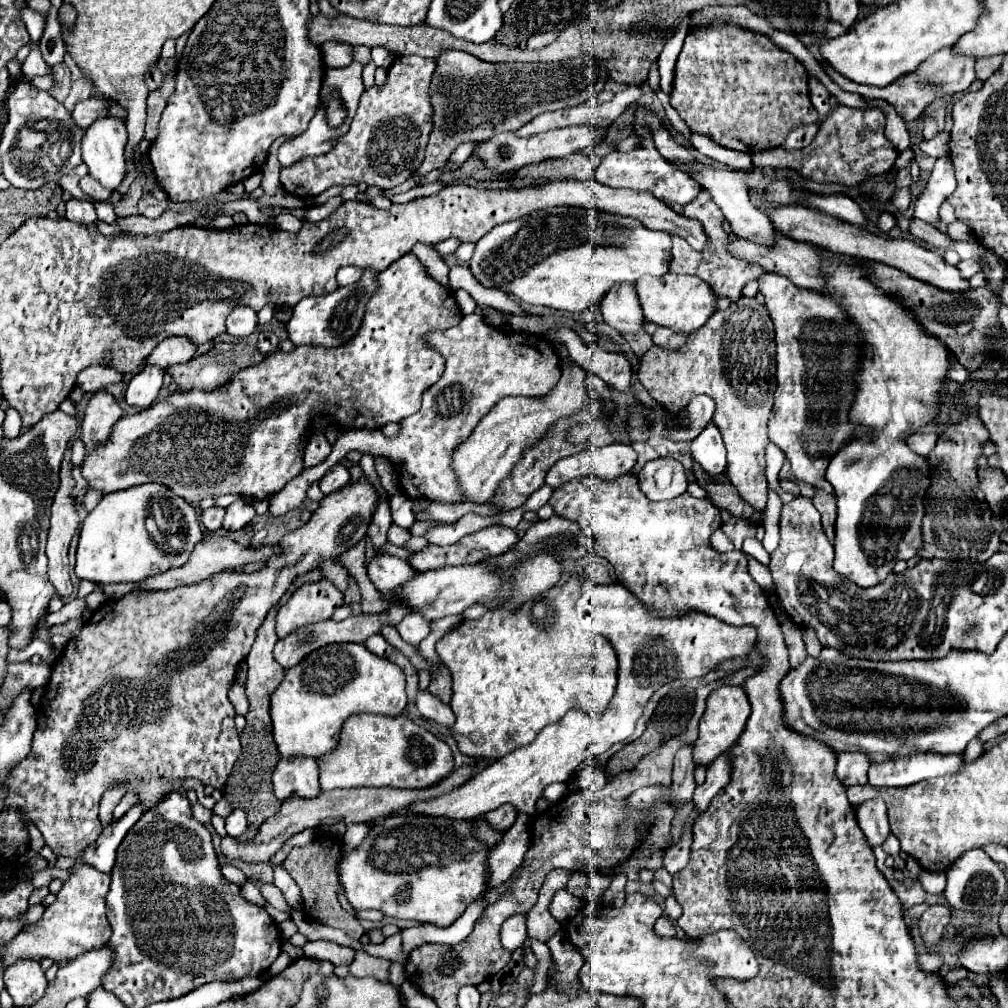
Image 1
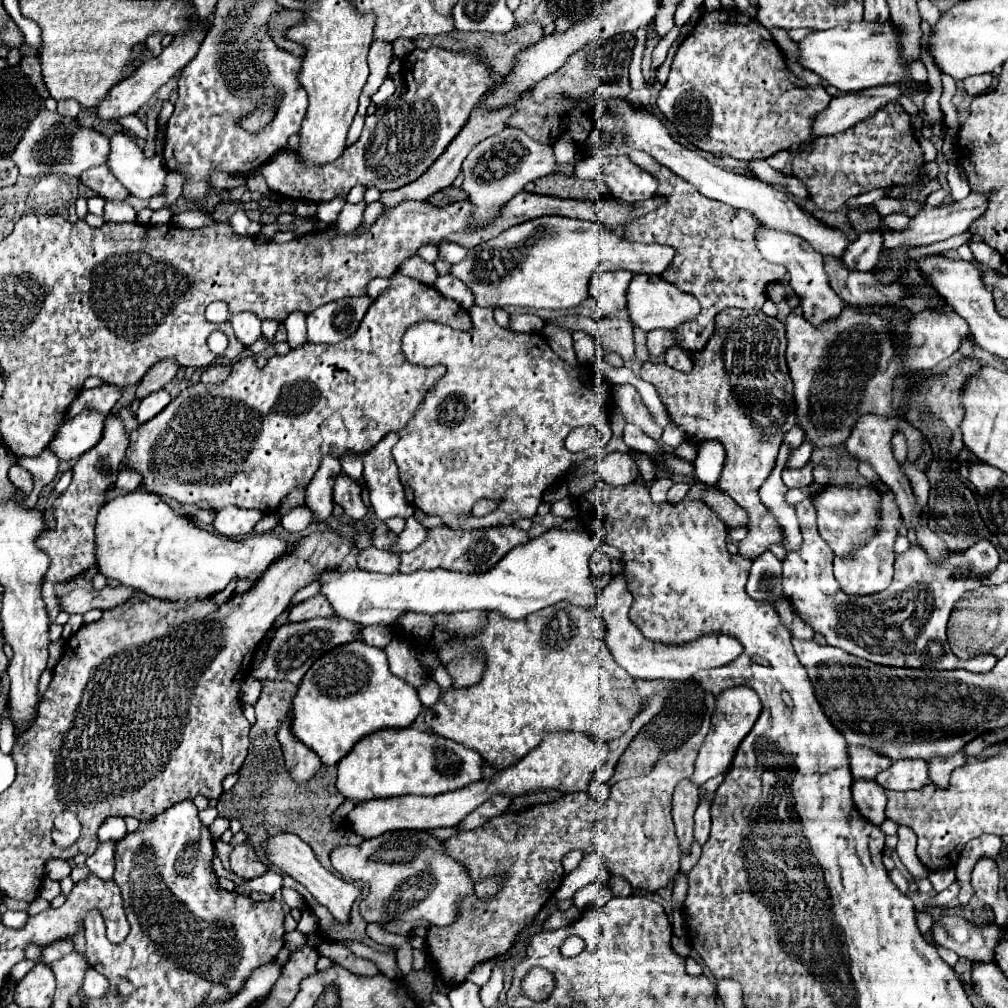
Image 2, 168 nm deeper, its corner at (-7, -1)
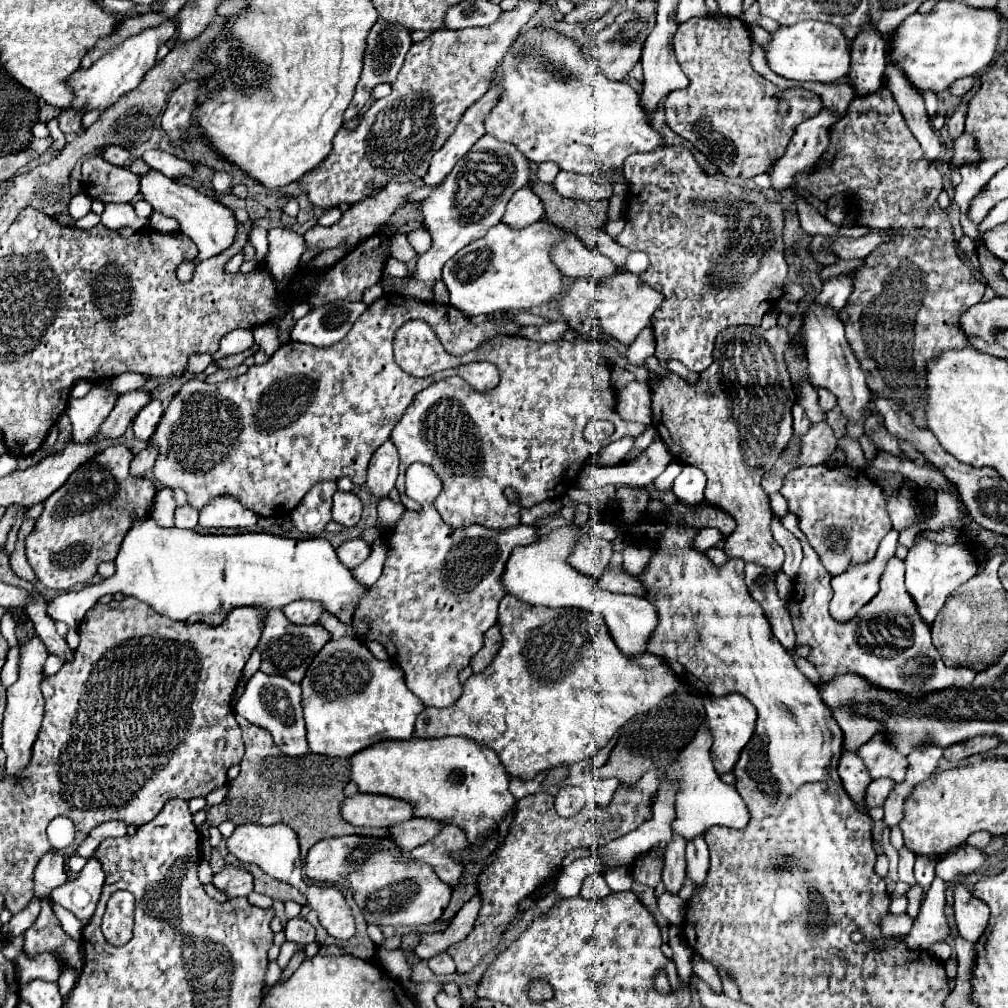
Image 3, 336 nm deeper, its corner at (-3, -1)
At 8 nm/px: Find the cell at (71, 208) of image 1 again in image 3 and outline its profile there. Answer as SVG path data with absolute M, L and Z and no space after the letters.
M79 192L77 196L71 198L71 202L69 202L69 214L75 220L83 218L89 210L91 210L91 196L87 196L87 192Z

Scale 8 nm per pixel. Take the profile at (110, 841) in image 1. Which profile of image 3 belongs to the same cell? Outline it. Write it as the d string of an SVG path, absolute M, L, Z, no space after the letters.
M91 856L85 868L77 874L75 882L55 888L51 892L51 900L71 910L83 924L87 924L99 902L103 882L105 882L105 872L101 868L101 862L95 856Z

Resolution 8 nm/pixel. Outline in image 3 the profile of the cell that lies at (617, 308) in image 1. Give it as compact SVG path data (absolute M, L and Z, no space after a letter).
M569 236L563 244L555 246L553 260L571 278L609 278L619 272L607 256L589 250L577 236Z

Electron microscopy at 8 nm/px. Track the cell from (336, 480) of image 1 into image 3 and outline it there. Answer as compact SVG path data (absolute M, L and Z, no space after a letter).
M337 490L333 496L333 520L343 526L355 526L361 518L363 504L353 492Z

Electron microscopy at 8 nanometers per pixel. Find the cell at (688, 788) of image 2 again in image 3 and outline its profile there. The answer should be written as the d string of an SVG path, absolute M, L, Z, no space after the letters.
M673 832L671 842L667 842L665 850L665 868L663 868L663 884L667 892L679 892L685 880L685 838Z

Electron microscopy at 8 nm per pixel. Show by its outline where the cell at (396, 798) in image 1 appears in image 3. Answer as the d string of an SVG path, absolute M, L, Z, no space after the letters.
M225 866L219 874L213 876L213 884L219 890L227 892L229 898L247 896L249 892L253 892L253 874L239 866Z

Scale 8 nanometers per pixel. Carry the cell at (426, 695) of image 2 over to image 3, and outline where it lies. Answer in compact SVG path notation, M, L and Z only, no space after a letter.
M433 498L423 500L421 506L423 508L419 512L405 510L401 522L391 532L387 532L387 542L391 548L389 558L383 566L381 578L373 584L375 592L379 592L379 600L367 600L367 604L359 604L359 612L353 616L353 624L359 640L377 640L387 648L389 656L397 660L405 672L407 688L425 706L443 708L455 704L459 698L461 684L457 680L457 672L469 664L471 656L483 644L483 632L487 632L487 628L491 628L497 620L497 606L505 596L503 586L499 586L499 578L511 550L515 546L535 542L539 534L535 526L525 524L507 530L491 530L477 524L453 530L439 518L433 506Z

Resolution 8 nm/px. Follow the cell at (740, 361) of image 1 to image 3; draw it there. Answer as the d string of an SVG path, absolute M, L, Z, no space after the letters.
M731 326L717 334L713 348L713 364L701 372L697 382L687 382L673 372L657 374L649 378L651 388L651 408L653 408L653 426L661 434L669 452L691 466L701 468L707 474L705 500L725 512L729 512L737 528L725 540L725 552L731 558L743 558L745 562L755 562L771 570L779 570L783 564L783 548L775 542L769 522L771 506L765 490L761 488L763 474L773 468L781 450L787 446L793 434L791 408L795 404L795 392L791 388L791 378L783 352L789 346L789 334L781 326L763 330L761 326Z

